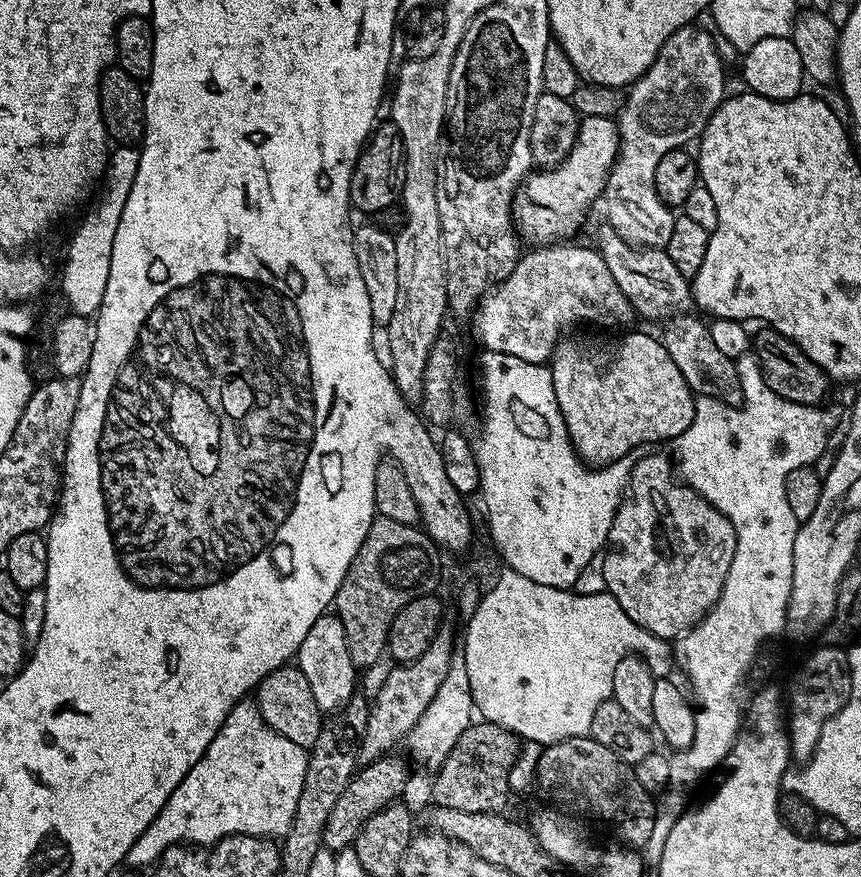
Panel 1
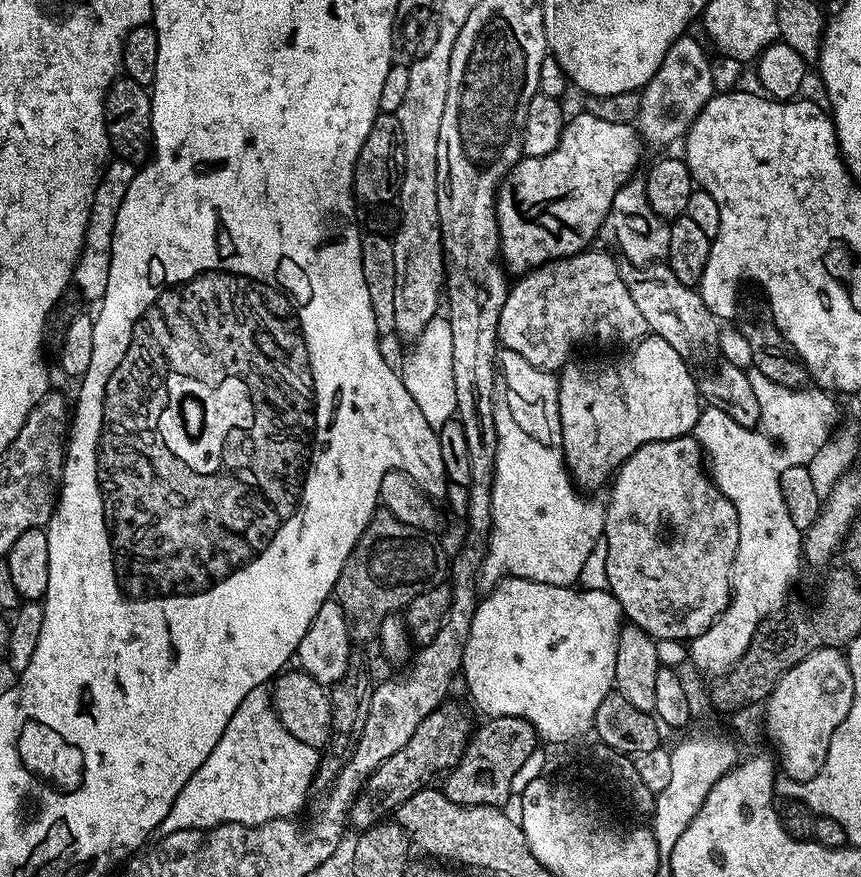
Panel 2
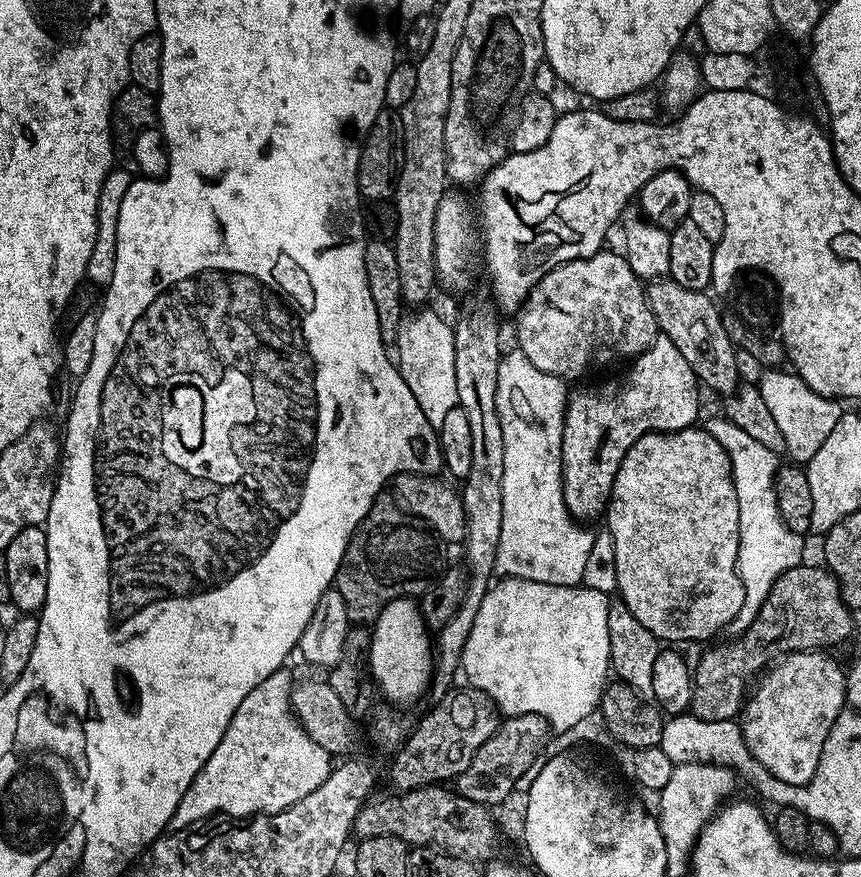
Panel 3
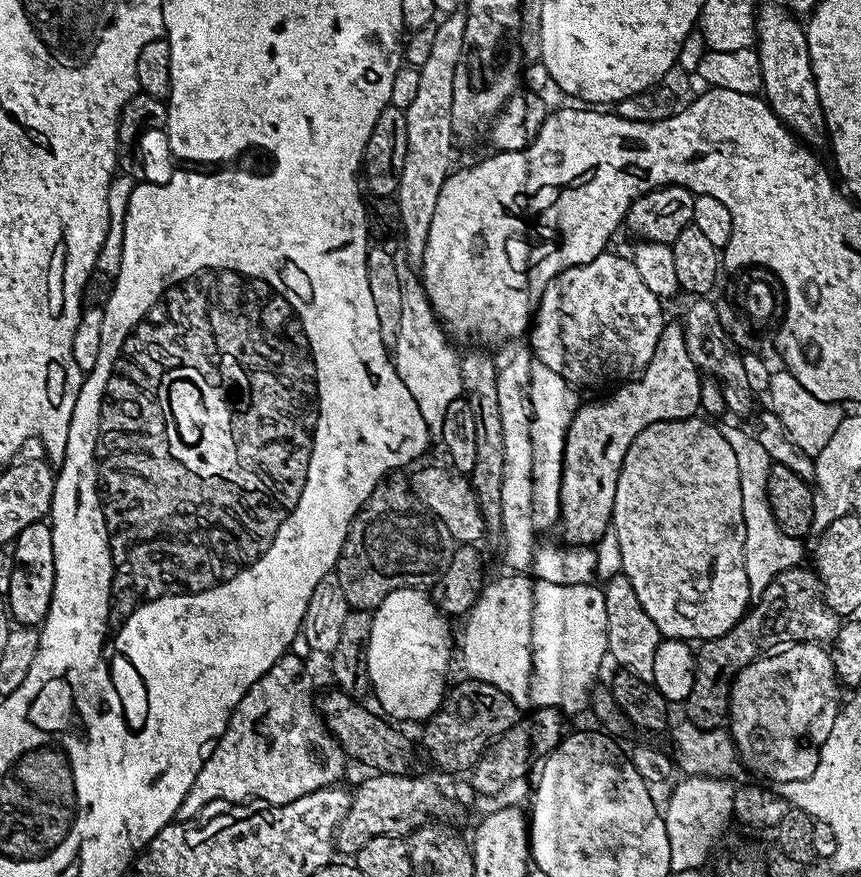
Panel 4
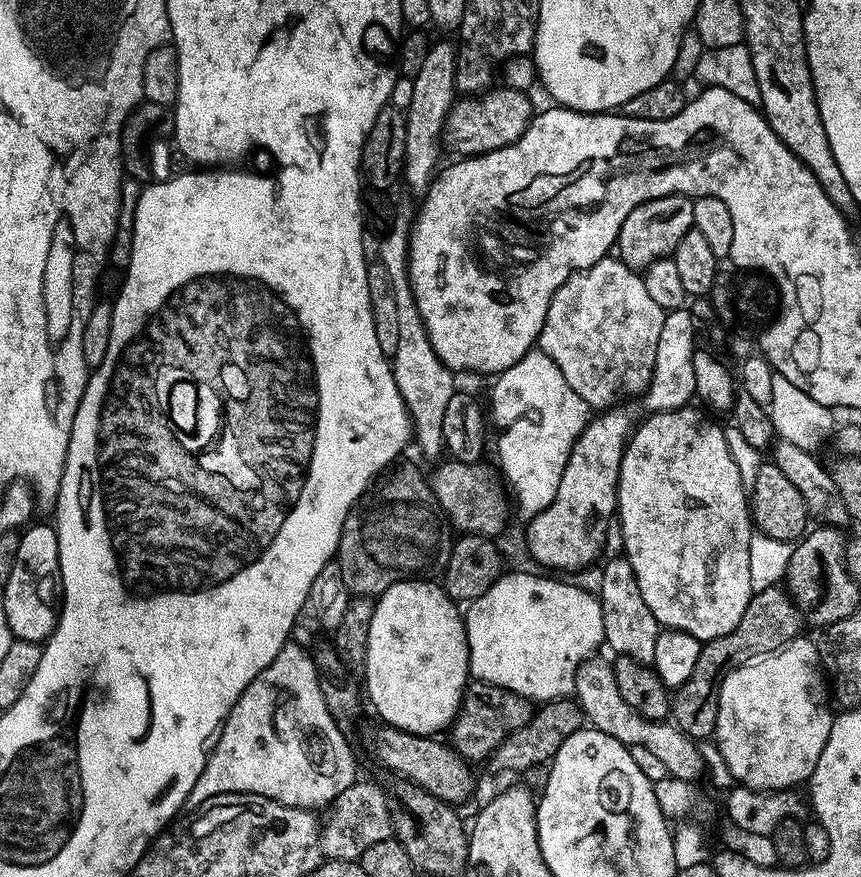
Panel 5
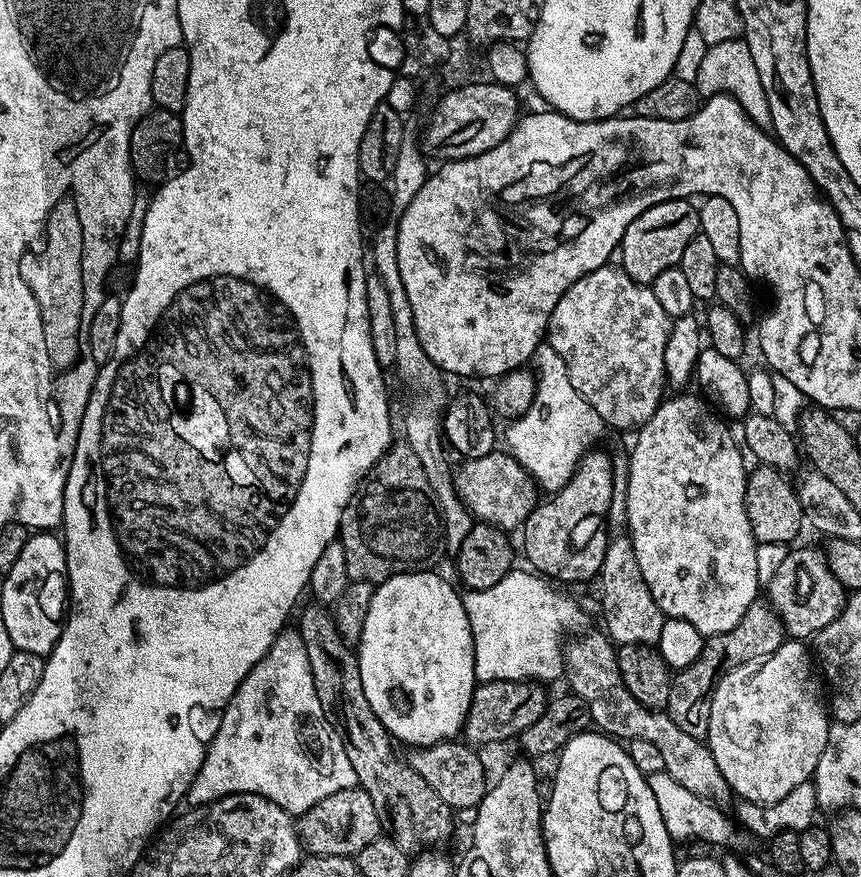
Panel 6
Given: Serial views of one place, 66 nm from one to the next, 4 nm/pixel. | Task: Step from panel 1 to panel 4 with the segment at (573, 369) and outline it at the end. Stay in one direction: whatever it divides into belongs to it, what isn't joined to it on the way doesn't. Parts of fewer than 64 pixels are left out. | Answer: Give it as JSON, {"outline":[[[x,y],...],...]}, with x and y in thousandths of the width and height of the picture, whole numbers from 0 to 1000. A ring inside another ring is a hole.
{"outline":[[[772,368],[769,385],[764,385],[764,399],[760,399],[760,408],[748,418],[747,424],[738,431],[712,441],[703,456],[688,456],[684,461],[675,460],[670,464],[667,477],[662,481],[660,493],[655,497],[655,530],[650,546],[650,592],[648,607],[652,607],[654,619],[660,623],[692,623],[696,616],[707,610],[713,582],[713,559],[718,559],[718,540],[722,536],[722,527],[727,522],[727,513],[732,513],[732,504],[750,490],[760,481],[791,479],[810,473],[813,464],[813,438],[815,425],[806,417],[806,408],[801,408],[801,399],[797,399],[797,385],[793,373],[789,368]]]}

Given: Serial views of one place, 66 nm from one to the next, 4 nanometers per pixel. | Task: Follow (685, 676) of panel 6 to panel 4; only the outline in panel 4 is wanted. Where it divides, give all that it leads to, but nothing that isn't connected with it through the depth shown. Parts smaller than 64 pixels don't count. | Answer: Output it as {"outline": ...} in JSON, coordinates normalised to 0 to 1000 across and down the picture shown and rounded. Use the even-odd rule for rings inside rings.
{"outline":[[[942,647],[908,650],[890,673],[841,725],[819,730],[808,743],[806,787],[792,804],[798,824],[807,830],[841,830],[846,820],[846,791],[850,772],[893,741],[922,733],[964,732],[971,726],[978,707],[957,684],[957,667]]]}

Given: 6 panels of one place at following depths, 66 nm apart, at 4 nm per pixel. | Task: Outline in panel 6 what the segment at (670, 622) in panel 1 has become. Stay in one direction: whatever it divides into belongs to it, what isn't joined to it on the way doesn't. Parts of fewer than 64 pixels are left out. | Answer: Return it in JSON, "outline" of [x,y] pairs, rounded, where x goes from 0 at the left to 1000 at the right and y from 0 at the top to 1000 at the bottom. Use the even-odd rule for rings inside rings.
{"outline":[[[780,450],[768,456],[762,471],[748,482],[747,488],[738,494],[739,507],[735,509],[734,521],[729,525],[729,553],[725,556],[725,584],[729,587],[727,610],[734,616],[736,636],[741,636],[746,659],[750,659],[750,668],[755,668],[755,677],[760,677],[760,686],[771,697],[772,704],[801,709],[801,714],[806,714],[806,718],[811,718],[821,727],[839,723],[843,718],[852,718],[852,714],[857,714],[857,709],[862,709],[862,700],[866,700],[866,696],[871,696],[871,691],[879,688],[882,680],[878,678],[882,675],[884,678],[885,675],[885,667],[880,659],[879,619],[871,604],[871,591],[866,586],[869,538],[862,527],[862,518],[857,518],[857,509],[850,498],[850,488],[841,485],[830,474],[832,470],[813,452],[814,457],[808,452]]]}

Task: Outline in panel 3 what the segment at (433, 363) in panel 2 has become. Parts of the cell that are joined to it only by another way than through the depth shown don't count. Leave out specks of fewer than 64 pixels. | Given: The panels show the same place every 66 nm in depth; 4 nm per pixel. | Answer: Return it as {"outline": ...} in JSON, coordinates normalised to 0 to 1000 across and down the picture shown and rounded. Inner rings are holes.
{"outline":[[[502,349],[480,356],[483,357],[480,360],[477,357],[466,368],[458,389],[458,396],[465,400],[462,418],[472,440],[476,440],[476,449],[485,454],[485,463],[490,463],[490,472],[495,472],[495,481],[510,490],[518,472],[532,464],[532,436],[527,431],[527,374]]]}

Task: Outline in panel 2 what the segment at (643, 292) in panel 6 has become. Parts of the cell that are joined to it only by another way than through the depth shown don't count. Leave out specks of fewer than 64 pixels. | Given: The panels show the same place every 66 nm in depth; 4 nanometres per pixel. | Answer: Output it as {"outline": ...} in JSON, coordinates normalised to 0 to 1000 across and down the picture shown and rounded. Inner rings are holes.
{"outline":[[[679,285],[667,290],[666,292],[654,292],[650,296],[640,296],[638,301],[630,301],[625,306],[618,307],[617,310],[610,310],[603,316],[604,319],[593,325],[590,331],[590,339],[583,349],[583,358],[578,367],[578,388],[589,400],[597,404],[606,404],[606,408],[611,408],[611,413],[616,413],[616,417],[630,420],[633,424],[642,426],[649,425],[650,421],[656,415],[666,409],[668,399],[672,392],[725,392],[724,395],[733,395],[740,392],[741,389],[754,382],[753,373],[750,372],[750,363],[746,363],[744,355],[741,353],[741,348],[738,347],[736,340],[732,340],[732,331],[725,320],[725,312],[721,302],[715,302],[708,293],[702,287],[688,287],[689,285]]]}

